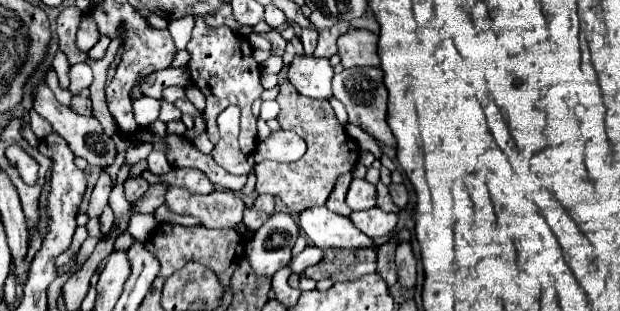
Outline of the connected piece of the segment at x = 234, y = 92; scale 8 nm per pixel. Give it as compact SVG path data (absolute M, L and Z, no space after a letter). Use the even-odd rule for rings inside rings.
M197 17L187 51L191 53L191 61L189 61L191 79L201 91L205 91L205 97L207 97L203 119L207 125L210 141L216 143L219 139L219 131L215 123L217 115L227 105L239 105L241 107L241 137L239 137L241 151L246 155L252 154L257 147L257 127L255 127L257 119L251 113L251 103L263 93L263 85L259 75L259 63L251 55L251 45L243 35L237 35L227 27L209 27L203 17Z

